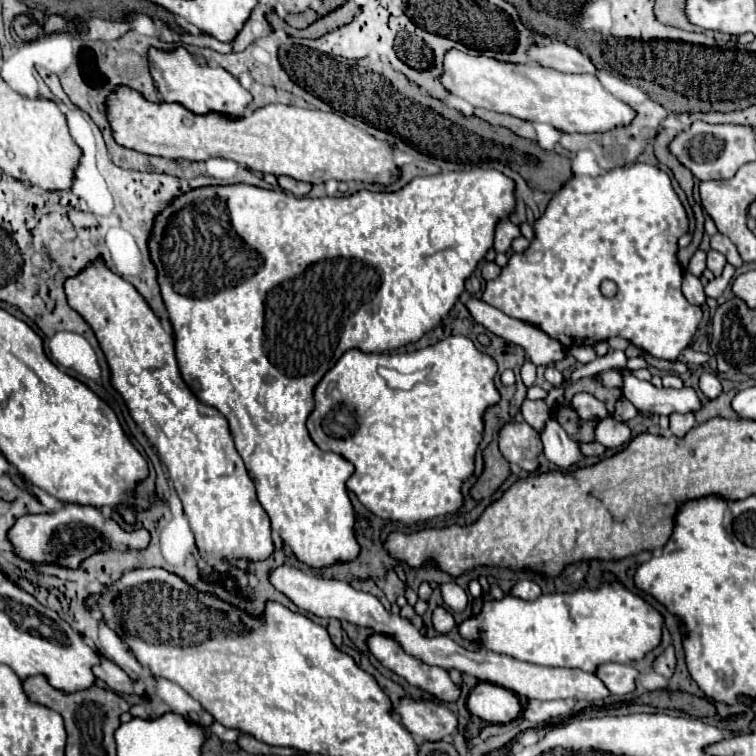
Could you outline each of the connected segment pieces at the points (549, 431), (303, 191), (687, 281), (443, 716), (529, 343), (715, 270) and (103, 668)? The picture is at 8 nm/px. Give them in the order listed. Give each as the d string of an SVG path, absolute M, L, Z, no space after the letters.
M549 419L545 431L541 433L541 441L545 445L545 457L553 461L559 469L571 469L573 465L585 459L585 455L579 449L579 443L569 439L565 429L553 419Z
M279 177L279 185L283 191L289 191L293 193L295 197L305 197L309 191L311 191L311 183L305 183L305 181L297 181L297 179L291 179L291 177Z
M685 273L685 277L683 277L683 295L685 295L685 299L687 299L691 305L701 307L701 305L705 303L703 285L701 285L701 281L699 281L695 275L691 275L691 273Z
M401 699L395 707L395 713L401 715L403 725L419 741L441 741L447 735L451 737L457 731L457 715L437 701L423 699Z
M467 299L467 309L475 317L475 321L485 325L495 335L503 337L509 343L521 345L525 349L529 361L535 363L537 367L541 367L541 365L549 367L555 361L565 357L563 345L559 341L551 339L547 333L543 333L537 327L531 327L519 319L505 315L503 311L487 305L485 301Z
M709 251L709 253L707 253L707 269L709 269L715 277L721 275L725 263L727 263L727 259L725 259L723 253L719 253L719 251Z
M101 657L101 663L97 667L93 667L93 673L101 683L111 687L119 695L137 695L135 683L129 679L129 675L121 667L111 663L109 659Z

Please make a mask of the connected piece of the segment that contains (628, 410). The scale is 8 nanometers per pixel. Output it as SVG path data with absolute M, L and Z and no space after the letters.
M619 399L619 403L617 403L617 409L615 409L615 419L617 421L629 421L629 419L633 419L637 415L637 409L629 403L629 401L625 401L625 399Z

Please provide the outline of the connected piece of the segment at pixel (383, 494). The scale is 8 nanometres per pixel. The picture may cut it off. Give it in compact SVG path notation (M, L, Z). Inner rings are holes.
M465 335L447 337L421 351L399 353L363 353L349 349L335 367L323 377L315 389L315 411L307 419L311 439L325 451L333 451L353 463L355 473L347 481L347 489L377 517L399 521L405 525L423 523L433 517L455 513L463 505L463 483L475 473L475 453L483 439L483 415L501 399L495 387L497 363L481 353ZM379 365L431 369L429 383L417 383L413 389L389 389L377 375Z

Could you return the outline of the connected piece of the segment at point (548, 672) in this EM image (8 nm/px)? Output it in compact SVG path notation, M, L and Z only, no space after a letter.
M283 565L271 573L271 583L275 589L285 593L299 609L309 611L319 617L335 617L339 621L349 621L359 627L369 627L375 633L387 635L395 639L405 653L411 657L427 663L427 665L437 665L443 669L457 669L461 673L469 673L481 681L489 681L495 685L501 685L509 689L511 693L519 697L533 697L533 699L583 699L583 701L601 701L611 695L611 691L605 687L605 683L595 677L587 675L585 671L579 669L561 669L561 667L541 667L541 665L531 665L525 661L517 661L509 655L501 655L489 649L481 649L477 653L463 649L455 641L451 641L447 635L437 635L437 637L425 637L419 633L419 629L409 621L403 619L401 615L395 615L387 611L377 597L357 591L351 587L349 581L339 581L339 579L325 579L317 577L313 573L301 571L291 565Z

